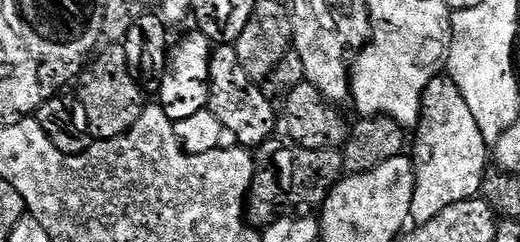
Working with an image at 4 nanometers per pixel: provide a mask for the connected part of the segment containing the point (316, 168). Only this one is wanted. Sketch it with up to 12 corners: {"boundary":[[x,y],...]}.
{"boundary":[[269,139],[255,150],[252,213],[264,223],[323,206],[340,149]]}

